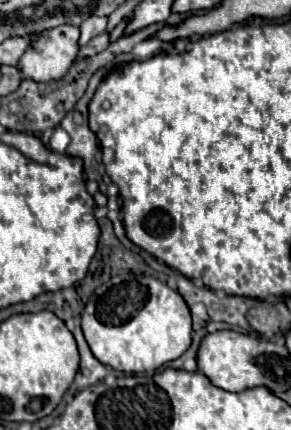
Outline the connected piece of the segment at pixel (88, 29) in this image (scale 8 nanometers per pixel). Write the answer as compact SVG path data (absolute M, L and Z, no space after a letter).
M90 16L88 20L84 20L84 22L78 26L78 30L80 30L78 44L84 46L84 44L88 44L94 36L102 34L102 32L106 30L106 22L108 22L106 16L102 16L102 18L100 18L100 16Z

